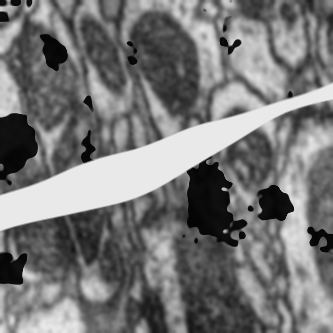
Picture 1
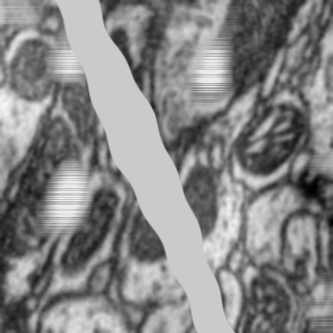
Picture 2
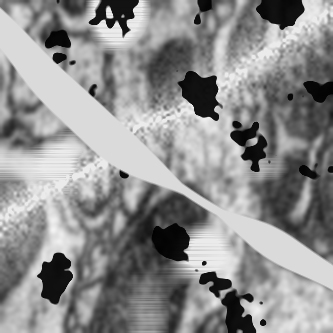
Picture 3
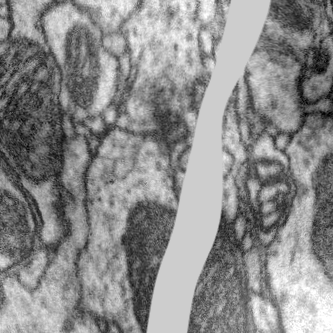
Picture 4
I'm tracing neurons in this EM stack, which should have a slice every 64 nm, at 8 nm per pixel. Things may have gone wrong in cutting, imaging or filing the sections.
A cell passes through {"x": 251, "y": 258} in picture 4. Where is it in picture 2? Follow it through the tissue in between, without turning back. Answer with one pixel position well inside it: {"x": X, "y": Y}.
{"x": 293, "y": 59}

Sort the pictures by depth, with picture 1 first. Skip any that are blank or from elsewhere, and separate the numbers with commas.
1, 2, 3, 4

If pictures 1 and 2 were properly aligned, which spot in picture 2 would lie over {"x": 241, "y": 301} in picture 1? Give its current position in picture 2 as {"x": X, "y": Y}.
{"x": 283, "y": 11}

